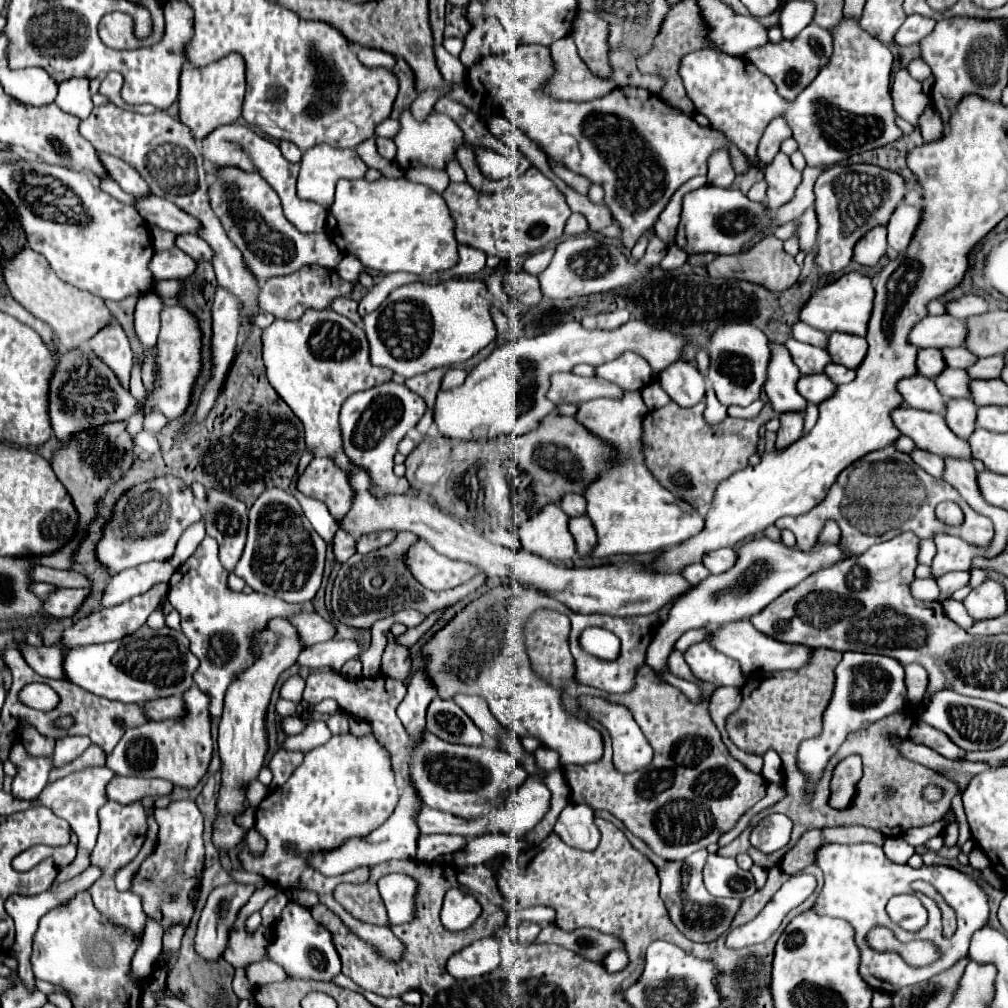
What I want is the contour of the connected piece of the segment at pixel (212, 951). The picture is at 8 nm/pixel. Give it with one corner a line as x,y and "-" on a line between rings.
229,882
217,886
201,912
197,936
195,936
195,950
209,960
217,960
227,944
227,932
235,922
237,912
241,906
251,898
257,888
253,884
239,884

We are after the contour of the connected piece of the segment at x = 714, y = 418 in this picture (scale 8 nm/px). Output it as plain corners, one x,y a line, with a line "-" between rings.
711,386
705,392
705,404
707,404
707,408
705,408
705,420
707,422
721,422
727,418
727,406
719,404

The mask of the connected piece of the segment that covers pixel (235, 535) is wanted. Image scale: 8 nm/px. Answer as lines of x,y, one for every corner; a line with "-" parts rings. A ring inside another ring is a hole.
207,490
207,510
203,514
207,536
219,544
219,558
231,572
239,560
247,536
247,506
227,492

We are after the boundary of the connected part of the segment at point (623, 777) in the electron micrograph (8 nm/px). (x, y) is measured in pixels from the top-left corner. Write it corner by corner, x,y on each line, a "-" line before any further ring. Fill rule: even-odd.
643,666
639,678
635,678
635,688
623,696
609,696
609,700
631,710
655,752
653,762
631,774
619,774
611,762
563,766
563,778
571,790
571,802
611,812
629,832
641,838
665,860
685,860
693,852
717,842
721,834
735,826
745,810
765,796
767,788
763,776
749,772
729,754
711,720
709,702
719,686
703,682
699,688
701,698
699,702
693,702
679,688
659,680
651,668
-
707,770
707,780
701,782
701,776
705,776
703,772

